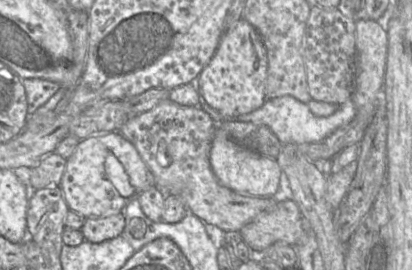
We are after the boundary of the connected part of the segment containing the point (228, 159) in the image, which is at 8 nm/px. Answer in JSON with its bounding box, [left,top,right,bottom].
[210,127,292,200]

